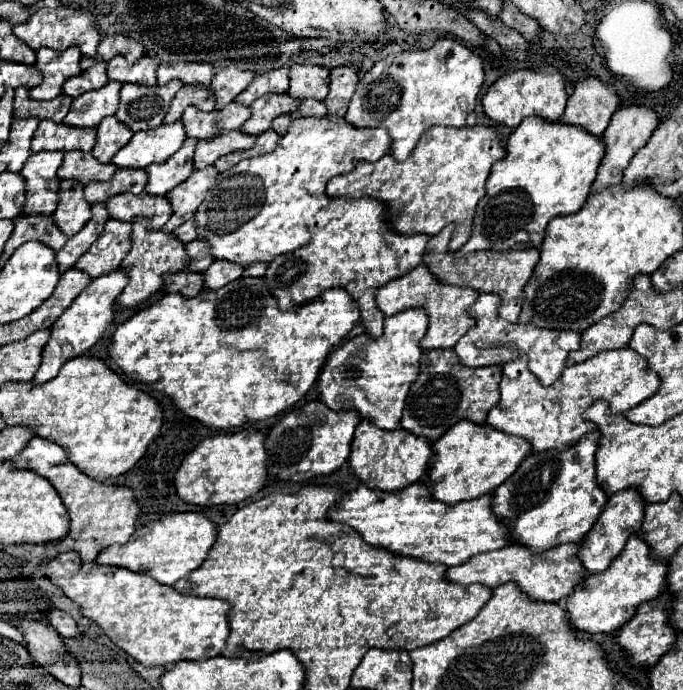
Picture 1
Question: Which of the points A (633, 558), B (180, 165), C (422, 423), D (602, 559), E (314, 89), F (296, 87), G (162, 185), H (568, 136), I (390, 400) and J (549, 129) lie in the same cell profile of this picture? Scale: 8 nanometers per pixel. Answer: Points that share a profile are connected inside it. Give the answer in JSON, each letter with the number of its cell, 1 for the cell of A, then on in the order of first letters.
{"A":1,"B":2,"C":3,"D":4,"E":5,"F":5,"G":2,"H":6,"I":7,"J":6}

